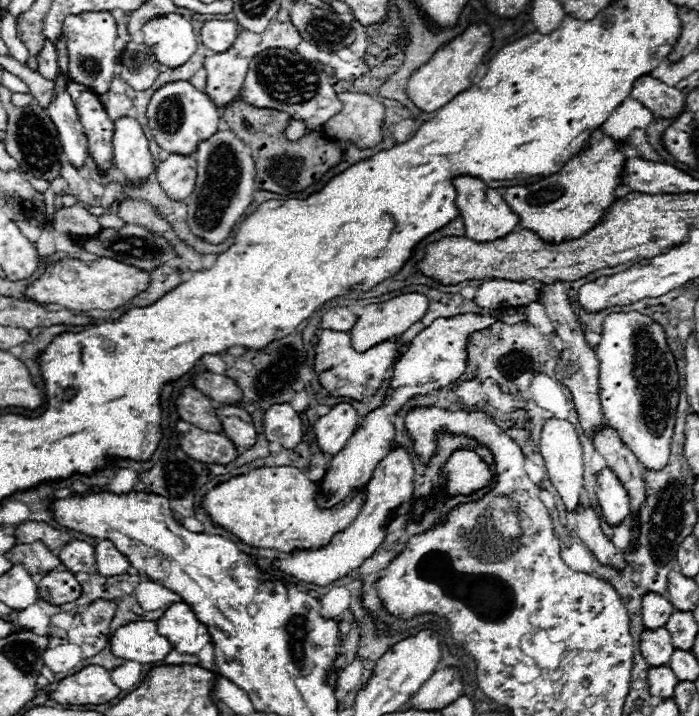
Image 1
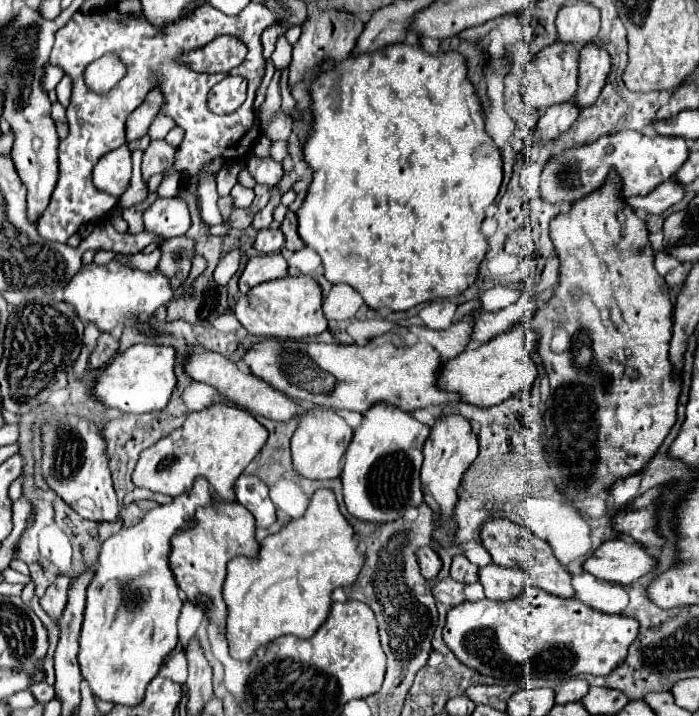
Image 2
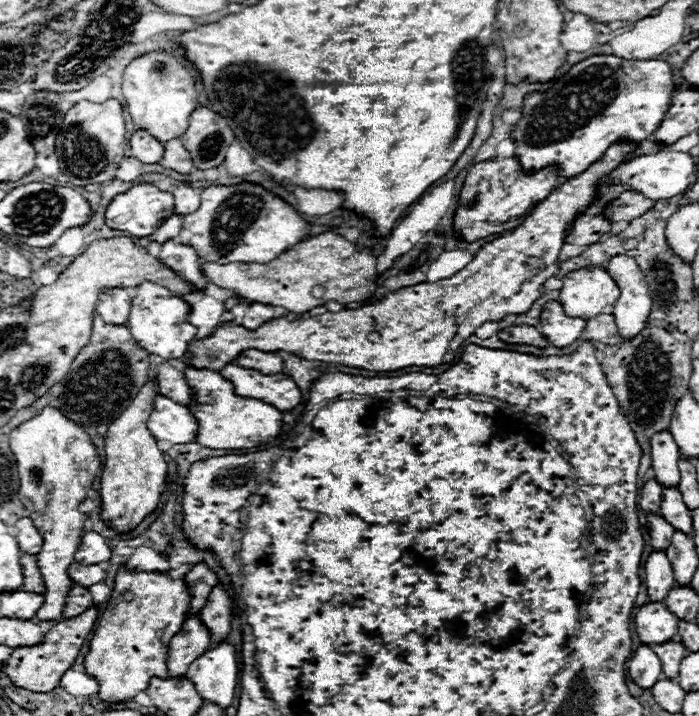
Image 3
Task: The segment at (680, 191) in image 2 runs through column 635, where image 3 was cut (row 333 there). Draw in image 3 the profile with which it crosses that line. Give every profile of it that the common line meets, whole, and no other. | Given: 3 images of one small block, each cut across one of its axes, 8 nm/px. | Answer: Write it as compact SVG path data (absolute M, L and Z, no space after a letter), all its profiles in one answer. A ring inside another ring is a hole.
M206 294L202 296L200 302L192 304L188 322L198 328L198 340L202 336L208 336L220 324L220 316L224 314L224 310L226 310L224 302L212 298L212 296L206 296Z

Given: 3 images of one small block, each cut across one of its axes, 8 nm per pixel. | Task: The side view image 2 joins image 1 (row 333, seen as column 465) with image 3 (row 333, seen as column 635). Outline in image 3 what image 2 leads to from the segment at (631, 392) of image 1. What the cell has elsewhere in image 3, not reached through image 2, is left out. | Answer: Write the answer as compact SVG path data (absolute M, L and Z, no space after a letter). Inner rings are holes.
M618 254L606 264L606 272L620 288L618 304L614 304L614 318L618 332L624 340L632 340L646 328L648 314L652 312L652 296L646 276L634 258Z

